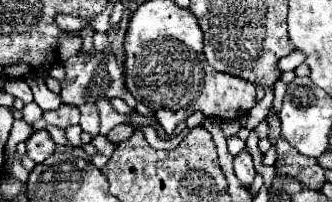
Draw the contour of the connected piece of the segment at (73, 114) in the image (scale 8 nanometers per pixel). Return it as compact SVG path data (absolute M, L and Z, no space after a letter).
M62 104L58 110L52 110L52 112L44 112L44 120L52 126L58 126L58 128L68 128L68 126L74 126L78 124L80 120L80 110L76 106L66 106Z

